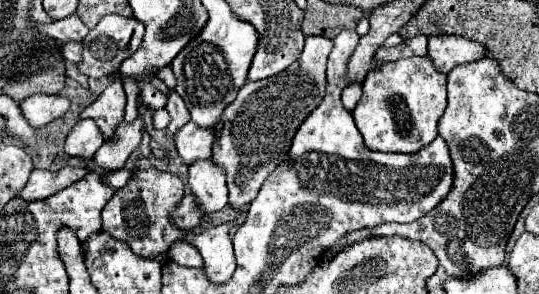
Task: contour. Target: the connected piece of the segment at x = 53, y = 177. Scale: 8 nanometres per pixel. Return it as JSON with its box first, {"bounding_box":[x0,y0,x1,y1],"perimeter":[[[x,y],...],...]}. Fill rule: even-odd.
{"bounding_box":[16,166,90,202],"perimeter":[[[64,166],[58,172],[34,170],[32,176],[28,178],[28,184],[16,194],[16,198],[24,198],[28,202],[44,200],[44,198],[60,192],[62,188],[70,186],[72,182],[84,178],[88,172],[90,170],[86,170],[86,168],[70,168],[70,166]]]}

